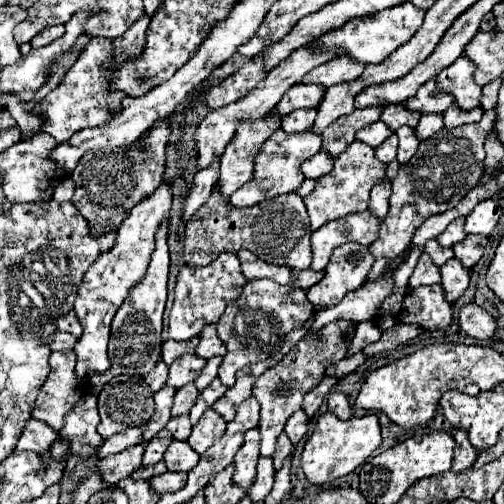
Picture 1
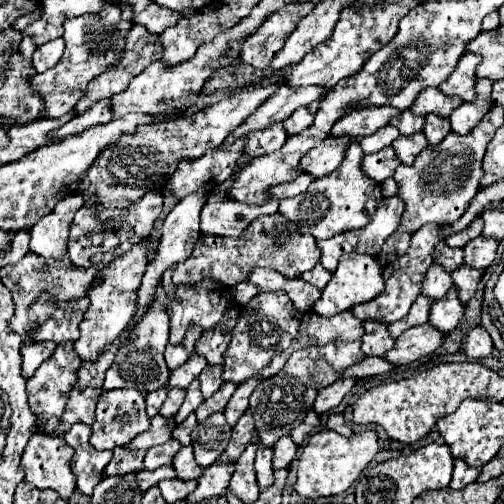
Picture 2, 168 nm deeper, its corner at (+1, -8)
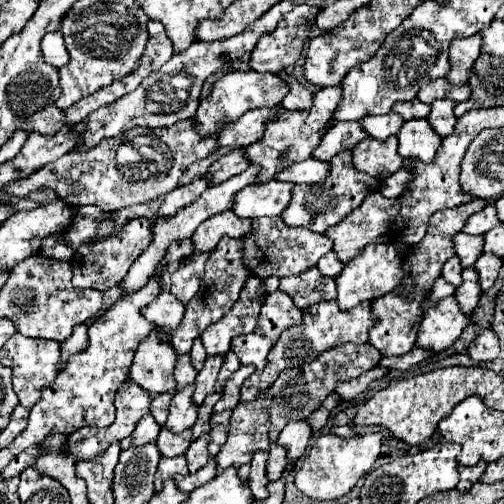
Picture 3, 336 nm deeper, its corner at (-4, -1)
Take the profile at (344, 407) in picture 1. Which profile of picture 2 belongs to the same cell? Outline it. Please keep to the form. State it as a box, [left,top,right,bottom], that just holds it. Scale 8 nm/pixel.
[327,414,353,436]

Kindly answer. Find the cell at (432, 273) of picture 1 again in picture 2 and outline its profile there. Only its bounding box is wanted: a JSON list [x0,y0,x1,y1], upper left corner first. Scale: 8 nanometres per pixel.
[423,264,453,298]

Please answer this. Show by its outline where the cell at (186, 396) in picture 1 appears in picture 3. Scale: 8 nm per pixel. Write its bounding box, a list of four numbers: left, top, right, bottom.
[192,355,224,405]

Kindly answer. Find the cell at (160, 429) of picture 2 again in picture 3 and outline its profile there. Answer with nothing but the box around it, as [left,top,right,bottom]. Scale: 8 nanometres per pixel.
[164,385,198,433]

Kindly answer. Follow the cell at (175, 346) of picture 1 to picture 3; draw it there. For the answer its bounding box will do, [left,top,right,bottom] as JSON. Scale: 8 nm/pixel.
[172,237,250,355]

